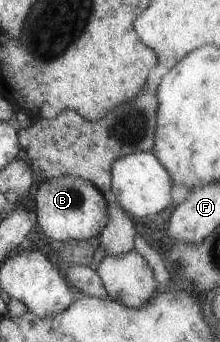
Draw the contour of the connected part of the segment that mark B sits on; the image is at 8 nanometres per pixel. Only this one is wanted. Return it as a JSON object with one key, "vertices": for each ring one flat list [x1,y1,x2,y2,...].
{"vertices":[[65,174,47,178,35,189,36,223,51,240,90,240,95,241,100,231,108,223,106,196,89,180]]}

